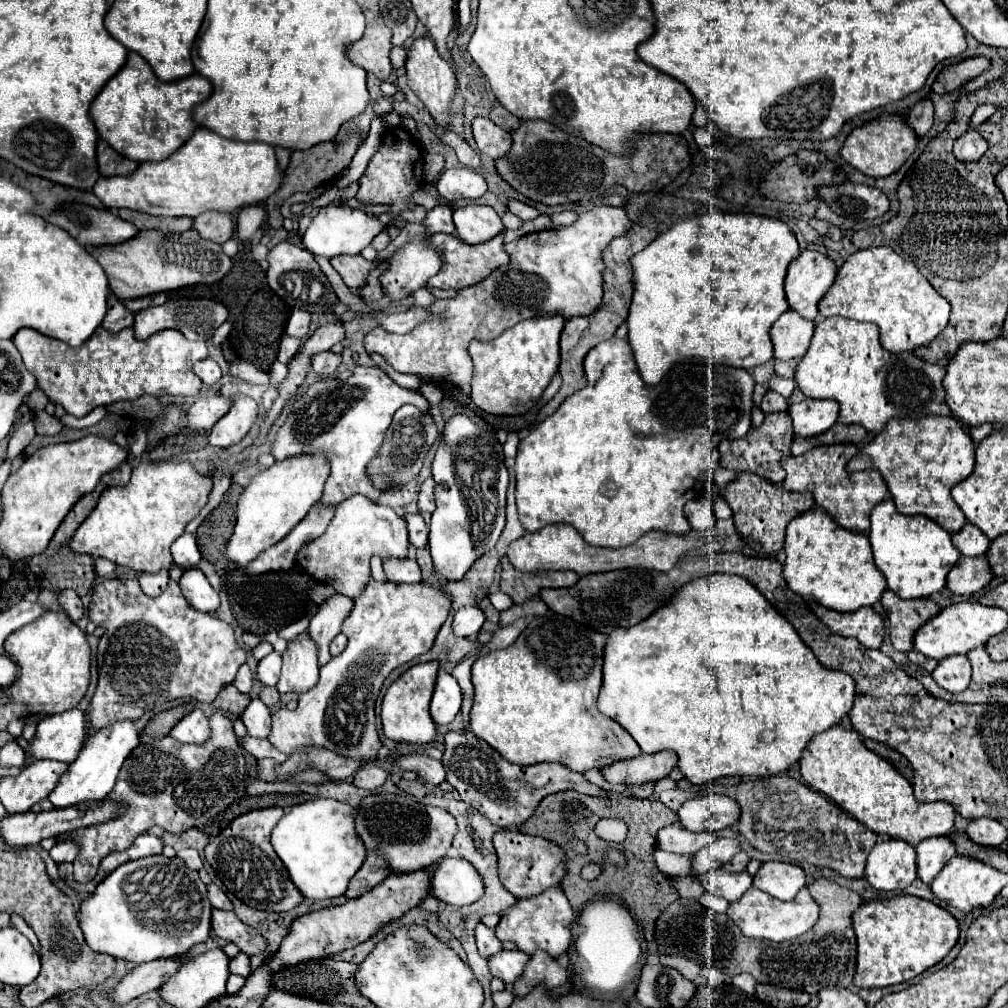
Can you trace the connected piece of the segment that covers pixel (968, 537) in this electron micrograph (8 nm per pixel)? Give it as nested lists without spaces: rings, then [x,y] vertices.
[[[967,523],[961,531],[957,531],[953,535],[953,545],[959,549],[959,553],[963,557],[975,557],[975,555],[983,555],[989,549],[991,539],[975,525]]]

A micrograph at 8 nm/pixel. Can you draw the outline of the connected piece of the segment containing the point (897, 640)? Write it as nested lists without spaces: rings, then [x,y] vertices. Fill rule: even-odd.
[[[883,591],[881,605],[889,617],[891,643],[895,649],[907,653],[913,651],[913,635],[915,631],[935,617],[941,609],[933,599],[899,599],[893,591]]]

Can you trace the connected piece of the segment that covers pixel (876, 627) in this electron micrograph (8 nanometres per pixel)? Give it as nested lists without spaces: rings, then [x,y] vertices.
[[[809,601],[815,615],[837,635],[855,637],[867,649],[879,649],[883,643],[883,619],[873,607],[861,607],[853,613],[831,611],[815,601]]]

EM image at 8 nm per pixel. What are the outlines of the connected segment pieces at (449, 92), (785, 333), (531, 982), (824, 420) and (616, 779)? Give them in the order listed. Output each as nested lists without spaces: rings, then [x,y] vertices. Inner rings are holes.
[[[417,37],[411,45],[411,49],[407,51],[405,69],[407,69],[407,83],[413,89],[413,93],[423,101],[423,105],[429,109],[431,117],[439,125],[445,127],[449,121],[451,101],[453,101],[453,95],[457,89],[457,79],[455,79],[451,65],[445,59],[441,59],[441,55],[437,53],[437,49],[429,37]]]
[[[785,311],[771,327],[771,341],[775,345],[775,359],[803,357],[813,337],[815,321],[801,317],[797,311]]]
[[[535,951],[529,957],[523,973],[515,979],[513,993],[517,997],[523,997],[539,983],[545,983],[547,989],[555,989],[561,987],[565,981],[567,981],[567,969],[561,967],[555,957],[547,955],[547,951]]]
[[[805,399],[789,407],[797,437],[815,437],[837,423],[839,403],[835,399]]]
[[[659,751],[653,755],[641,753],[639,757],[617,761],[617,763],[603,767],[601,775],[609,783],[637,785],[637,783],[659,781],[659,779],[667,777],[675,765],[677,765],[675,751]]]

